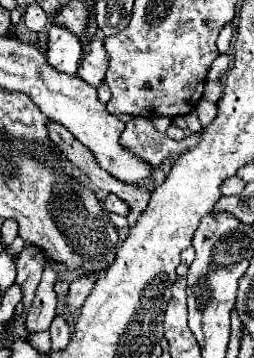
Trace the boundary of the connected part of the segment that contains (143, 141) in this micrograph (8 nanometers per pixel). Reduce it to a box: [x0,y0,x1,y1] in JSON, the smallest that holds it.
[121,116,201,168]

